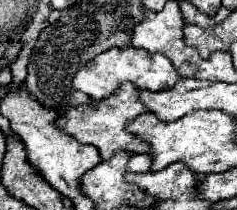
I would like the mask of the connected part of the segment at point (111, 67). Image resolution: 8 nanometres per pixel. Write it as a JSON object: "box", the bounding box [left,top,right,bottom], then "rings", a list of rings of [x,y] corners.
{"box":[72,47,180,99],"rings":[[[126,47],[126,49],[108,49],[104,53],[100,53],[98,57],[94,57],[92,61],[88,61],[86,65],[82,65],[74,77],[72,77],[72,87],[86,93],[92,99],[106,99],[110,97],[110,93],[114,93],[114,89],[124,83],[130,81],[132,85],[138,85],[138,89],[150,89],[150,91],[164,91],[174,87],[174,83],[180,79],[180,75],[174,71],[172,63],[168,57],[164,57],[162,53],[148,53],[146,49],[136,49],[136,47]]]}

